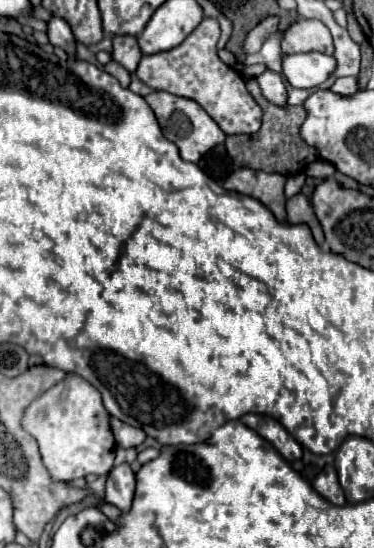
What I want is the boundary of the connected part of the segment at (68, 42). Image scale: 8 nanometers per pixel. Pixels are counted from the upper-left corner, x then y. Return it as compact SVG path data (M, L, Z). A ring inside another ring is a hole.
M51 17L49 23L47 23L47 35L49 35L49 41L61 49L65 49L69 55L73 55L73 47L75 47L75 41L73 41L73 33L71 33L71 27L67 25L65 19L59 19L59 17Z

